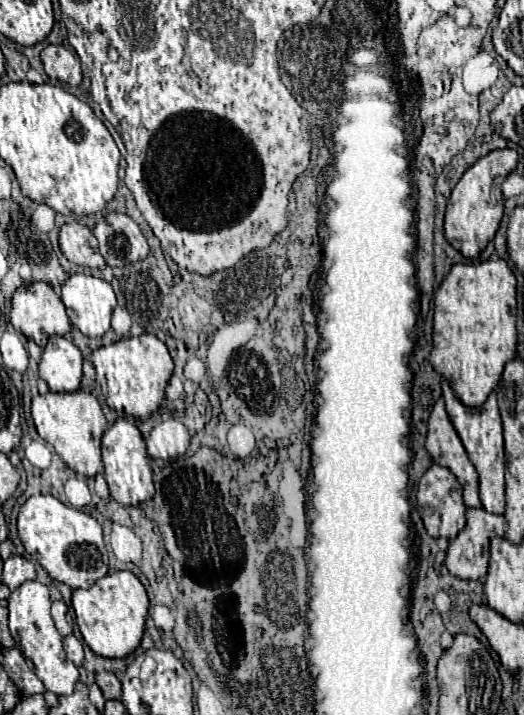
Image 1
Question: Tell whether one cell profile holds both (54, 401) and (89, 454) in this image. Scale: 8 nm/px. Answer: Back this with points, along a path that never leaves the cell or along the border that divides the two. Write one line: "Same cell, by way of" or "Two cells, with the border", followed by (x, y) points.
Same cell, by way of (72, 426)

